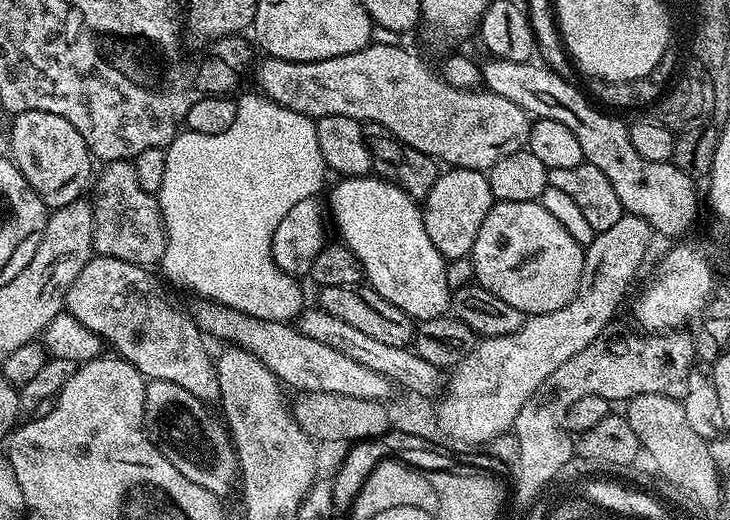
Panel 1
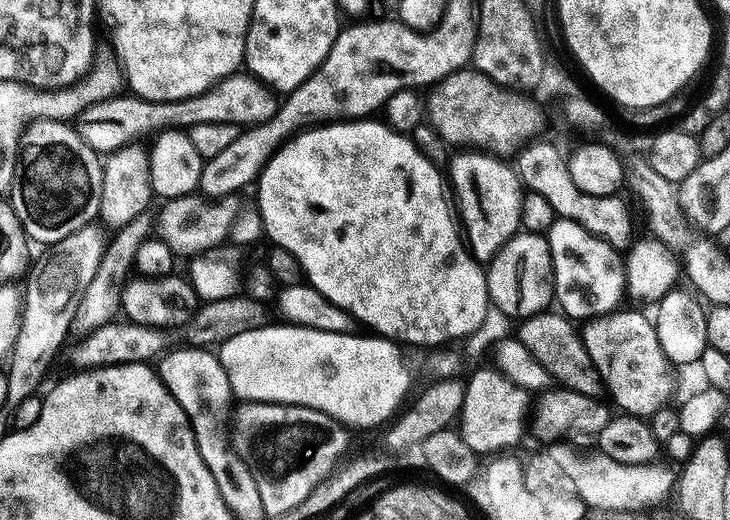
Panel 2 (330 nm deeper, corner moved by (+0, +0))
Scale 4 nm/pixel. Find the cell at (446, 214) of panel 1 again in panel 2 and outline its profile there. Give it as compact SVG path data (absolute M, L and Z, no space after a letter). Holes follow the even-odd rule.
M464 150L456 155L450 160L450 188L456 191L454 204L458 209L458 220L473 258L487 262L504 243L521 231L520 211L524 192L520 177L511 163L495 156L474 150Z

